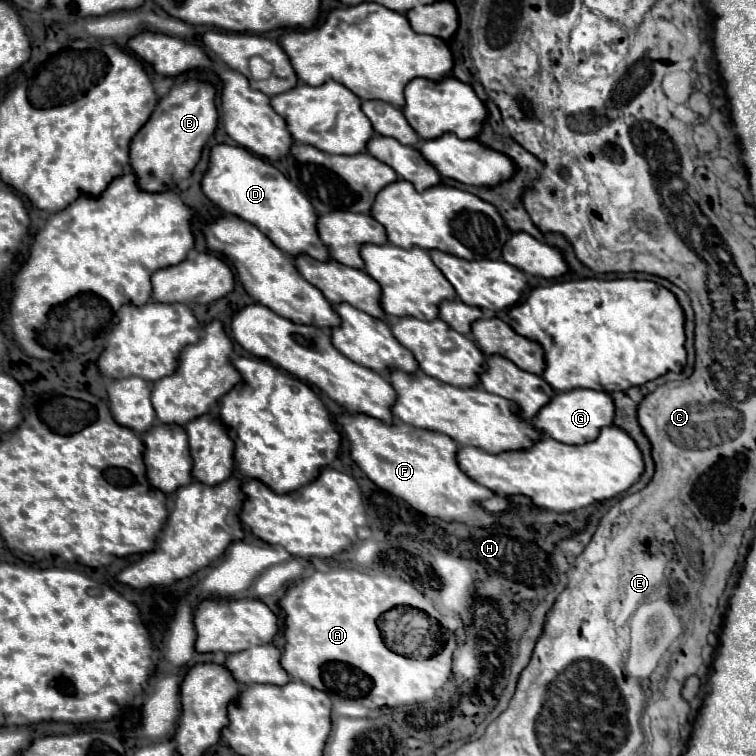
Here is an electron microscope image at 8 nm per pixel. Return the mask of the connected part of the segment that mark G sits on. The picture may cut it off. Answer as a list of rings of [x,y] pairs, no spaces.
[[[577,388],[569,392],[559,392],[551,398],[547,406],[531,420],[533,428],[547,438],[563,444],[587,444],[599,436],[599,430],[613,424],[613,400],[607,392]]]

